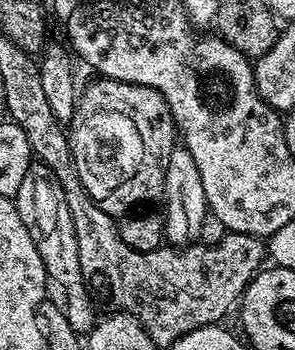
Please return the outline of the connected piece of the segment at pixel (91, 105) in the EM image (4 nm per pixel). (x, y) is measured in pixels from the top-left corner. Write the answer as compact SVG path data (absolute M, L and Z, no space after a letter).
M103 77L99 79L99 86L91 87L84 97L76 112L76 120L70 123L66 133L68 146L72 163L76 166L75 178L79 179L89 197L106 214L119 217L129 214L137 205L149 202L146 193L140 193L134 189L134 185L130 185L134 181L132 171L140 159L136 117L166 115L167 107L161 91L146 85Z

